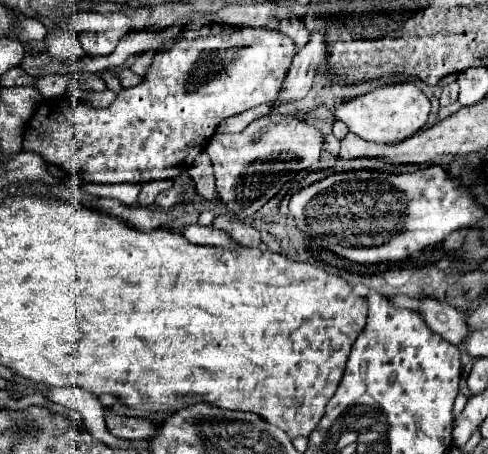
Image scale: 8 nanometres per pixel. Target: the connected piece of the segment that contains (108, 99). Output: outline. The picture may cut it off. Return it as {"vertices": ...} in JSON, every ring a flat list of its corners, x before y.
{"vertices":[[110,89,102,91,102,93,96,93,96,91,84,91,84,103,94,107,94,109,104,109,108,107,112,101,116,99,116,93,112,93]]}

